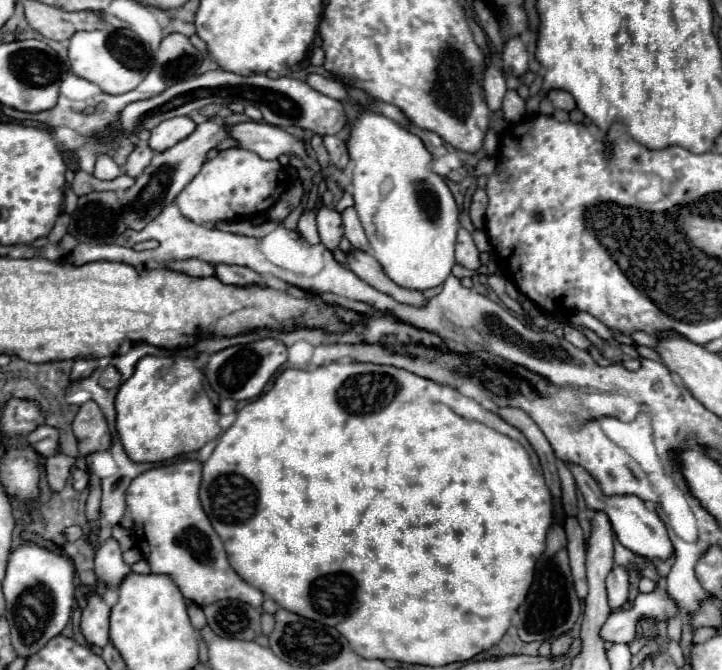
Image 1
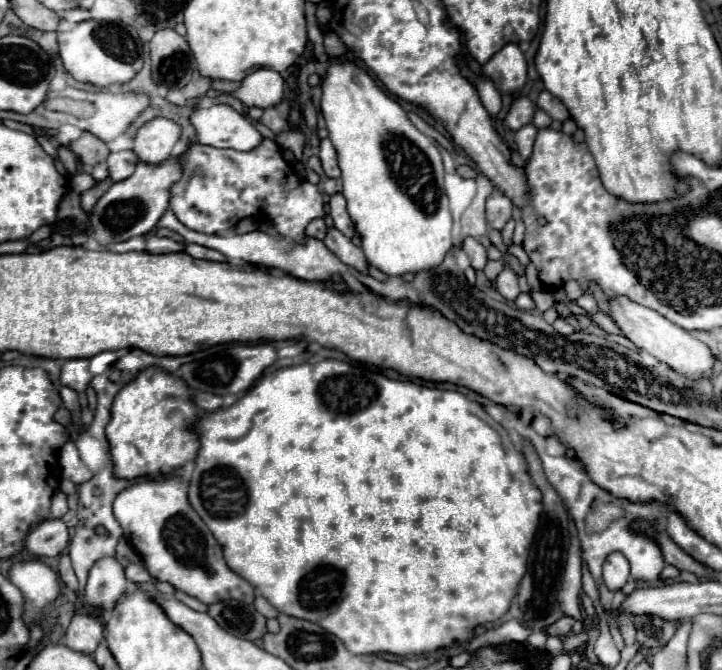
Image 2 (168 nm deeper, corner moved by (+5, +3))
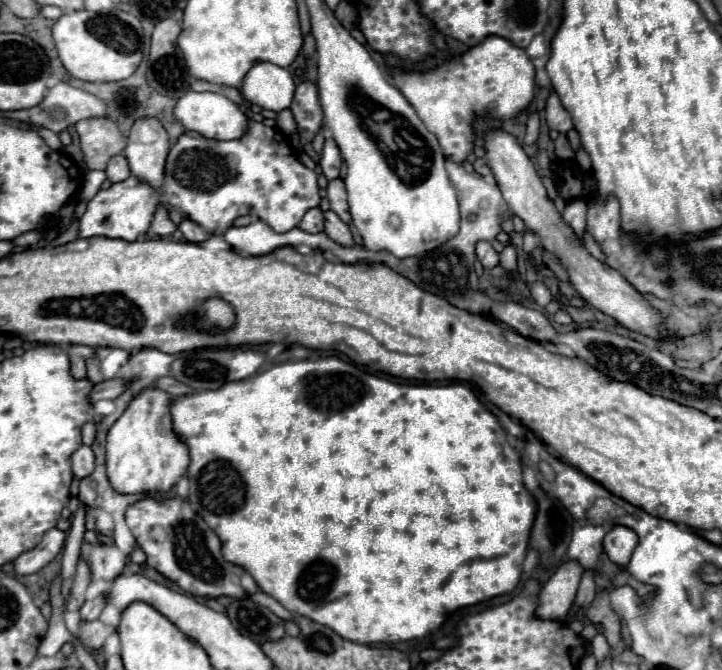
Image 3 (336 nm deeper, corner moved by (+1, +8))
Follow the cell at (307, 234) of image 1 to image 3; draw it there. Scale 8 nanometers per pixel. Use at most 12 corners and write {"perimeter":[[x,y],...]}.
{"perimeter":[[278,128],[184,132],[164,198],[222,236],[254,214],[274,232],[320,204],[316,172]]}

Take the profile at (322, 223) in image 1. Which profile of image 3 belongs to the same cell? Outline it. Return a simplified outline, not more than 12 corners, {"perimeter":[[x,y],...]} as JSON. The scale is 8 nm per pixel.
{"perimeter":[[310,208],[298,228],[322,232],[324,216],[320,208]]}

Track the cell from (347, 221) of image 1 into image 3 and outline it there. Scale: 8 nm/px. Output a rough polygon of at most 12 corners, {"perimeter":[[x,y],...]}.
{"perimeter":[[340,178],[330,180],[326,196],[340,220],[350,222],[346,188]]}

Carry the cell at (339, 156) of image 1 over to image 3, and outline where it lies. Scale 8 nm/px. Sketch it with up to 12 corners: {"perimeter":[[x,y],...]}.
{"perimeter":[[326,134],[320,158],[322,172],[328,180],[340,176],[342,158],[332,134]]}

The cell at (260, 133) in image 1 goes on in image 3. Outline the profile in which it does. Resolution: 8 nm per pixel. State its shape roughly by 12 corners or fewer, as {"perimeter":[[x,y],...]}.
{"perimeter":[[186,92],[174,118],[214,140],[234,140],[248,118],[216,92]]}

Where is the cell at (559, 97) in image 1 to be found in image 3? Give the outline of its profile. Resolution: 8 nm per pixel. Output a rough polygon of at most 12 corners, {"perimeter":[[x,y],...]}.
{"perimeter":[[552,94],[546,102],[550,130],[566,134],[572,118]]}

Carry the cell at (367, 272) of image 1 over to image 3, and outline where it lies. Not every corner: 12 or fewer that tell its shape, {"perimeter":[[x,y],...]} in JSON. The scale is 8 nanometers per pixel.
{"perimeter":[[332,210],[324,212],[324,232],[342,246],[354,246],[348,226]]}

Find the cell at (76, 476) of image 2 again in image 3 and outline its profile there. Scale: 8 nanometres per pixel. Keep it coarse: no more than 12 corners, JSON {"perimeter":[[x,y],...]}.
{"perimeter":[[80,446],[72,454],[76,478],[86,478],[94,470],[94,452]]}

